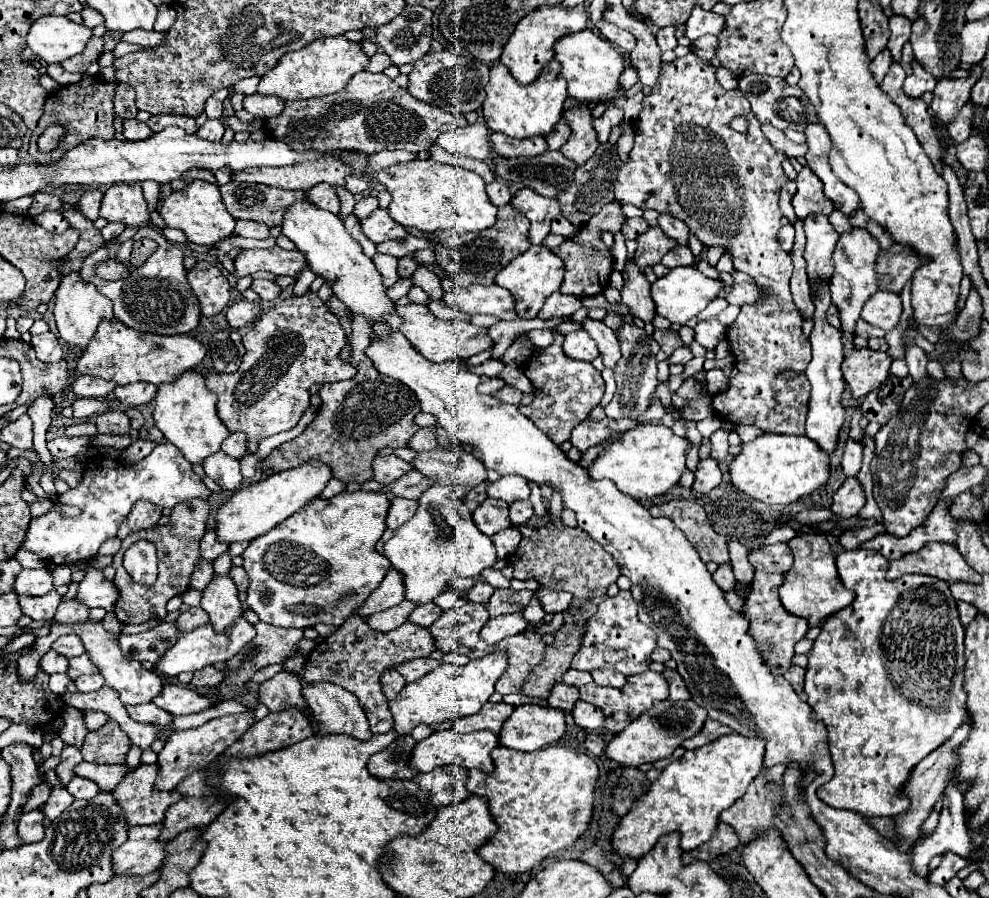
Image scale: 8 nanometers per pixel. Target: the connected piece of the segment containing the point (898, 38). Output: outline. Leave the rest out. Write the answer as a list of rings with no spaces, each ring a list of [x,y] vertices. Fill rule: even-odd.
[[[893,15],[889,21],[889,27],[891,27],[891,37],[889,37],[887,49],[891,51],[893,63],[899,63],[901,61],[901,49],[909,41],[909,35],[911,35],[911,21],[899,19],[899,15]]]

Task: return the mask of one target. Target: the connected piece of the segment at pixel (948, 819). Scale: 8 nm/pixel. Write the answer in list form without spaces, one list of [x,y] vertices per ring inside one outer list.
[[[947,783],[945,787],[945,797],[943,797],[943,807],[941,807],[941,817],[937,831],[931,833],[931,851],[933,853],[957,853],[959,857],[969,859],[973,855],[973,845],[971,837],[965,831],[965,805],[963,805],[963,795],[959,793],[957,785]]]

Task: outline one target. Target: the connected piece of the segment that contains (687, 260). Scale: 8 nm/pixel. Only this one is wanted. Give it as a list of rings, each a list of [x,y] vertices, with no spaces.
[[[681,245],[673,247],[673,249],[661,259],[661,263],[663,263],[665,267],[669,267],[669,269],[679,267],[679,265],[693,265],[693,261],[695,261],[695,257],[693,257],[691,249],[689,249],[689,247],[681,247]]]

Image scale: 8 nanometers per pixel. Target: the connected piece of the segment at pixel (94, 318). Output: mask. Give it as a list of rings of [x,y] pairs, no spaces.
[[[69,271],[69,273],[61,273],[61,283],[59,283],[59,289],[55,291],[53,313],[55,313],[55,321],[57,321],[61,339],[69,345],[85,347],[89,343],[91,335],[95,333],[99,319],[113,317],[113,307],[111,307],[111,301],[105,295],[101,295],[93,283],[85,283],[81,279],[79,271]]]

